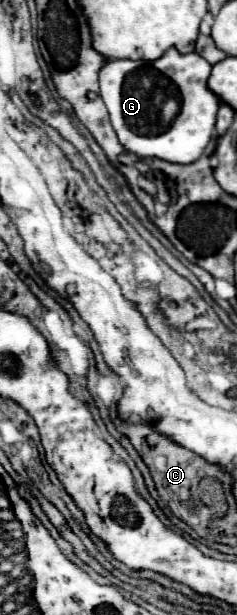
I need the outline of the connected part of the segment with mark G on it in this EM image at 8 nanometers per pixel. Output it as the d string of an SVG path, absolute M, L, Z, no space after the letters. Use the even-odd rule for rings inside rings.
M169 48L161 58L153 62L135 62L135 60L107 60L99 72L99 94L109 110L113 130L121 146L145 158L159 158L173 164L191 164L195 162L207 142L215 134L215 116L219 110L217 96L207 88L207 78L211 74L211 64L191 54L179 54L175 48ZM175 100L179 110L175 118L161 120L163 102Z

